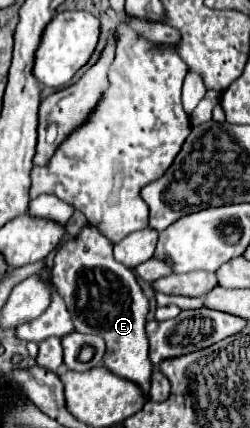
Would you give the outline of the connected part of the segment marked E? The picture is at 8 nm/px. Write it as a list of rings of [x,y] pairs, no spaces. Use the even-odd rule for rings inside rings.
[[[92,224],[84,226],[78,238],[58,248],[50,274],[52,284],[68,306],[74,328],[82,334],[98,334],[106,340],[102,364],[114,374],[140,384],[142,390],[148,392],[152,374],[144,332],[148,300],[142,294],[134,272],[114,260],[112,242],[108,242]]]

